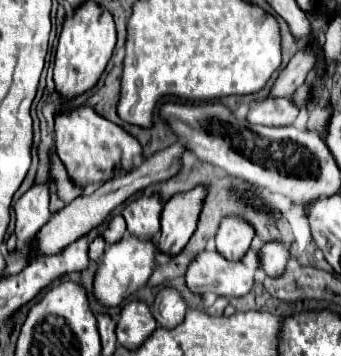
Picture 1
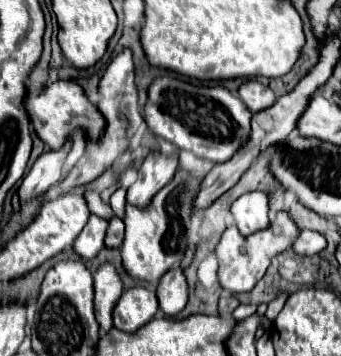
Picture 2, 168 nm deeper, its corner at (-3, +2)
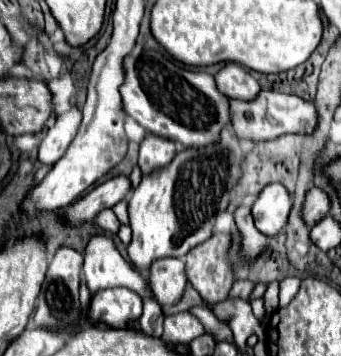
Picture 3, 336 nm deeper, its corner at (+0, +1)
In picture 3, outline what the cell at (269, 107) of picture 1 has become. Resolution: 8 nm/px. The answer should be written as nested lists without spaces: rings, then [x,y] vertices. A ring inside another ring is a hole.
[[[226,63],[214,75],[214,79],[218,83],[218,91],[222,91],[222,95],[230,99],[250,101],[260,91],[260,85],[256,83],[256,79],[242,65],[236,65],[236,63]]]

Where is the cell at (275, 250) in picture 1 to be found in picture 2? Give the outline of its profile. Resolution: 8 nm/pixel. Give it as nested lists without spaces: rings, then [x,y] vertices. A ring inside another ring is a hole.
[[[301,230],[301,234],[295,238],[291,250],[301,256],[313,256],[319,254],[325,248],[325,238],[319,232],[311,230]]]

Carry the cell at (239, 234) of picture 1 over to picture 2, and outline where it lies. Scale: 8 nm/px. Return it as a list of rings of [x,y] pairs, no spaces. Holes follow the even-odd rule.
[[[263,192],[243,194],[241,198],[237,198],[233,202],[231,214],[233,214],[233,224],[245,236],[267,228],[269,226],[267,194],[263,194]]]

